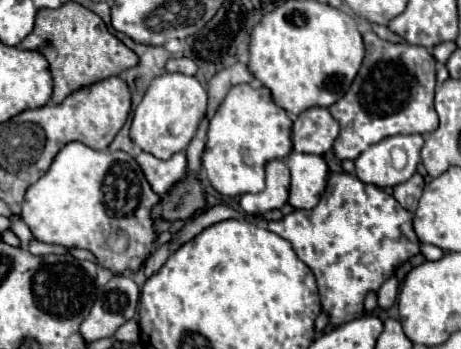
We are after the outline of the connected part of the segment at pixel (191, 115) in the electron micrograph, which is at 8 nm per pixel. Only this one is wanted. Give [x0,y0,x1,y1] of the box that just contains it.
[131,73,207,159]

